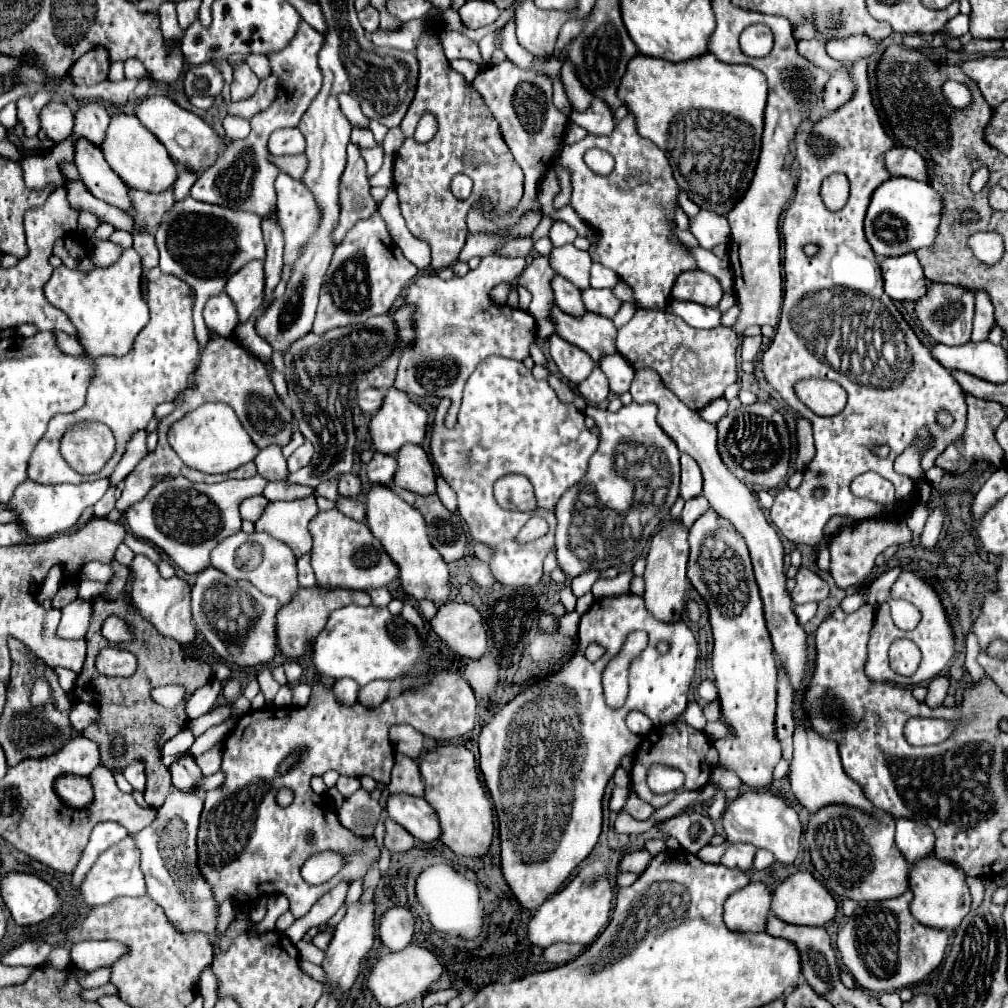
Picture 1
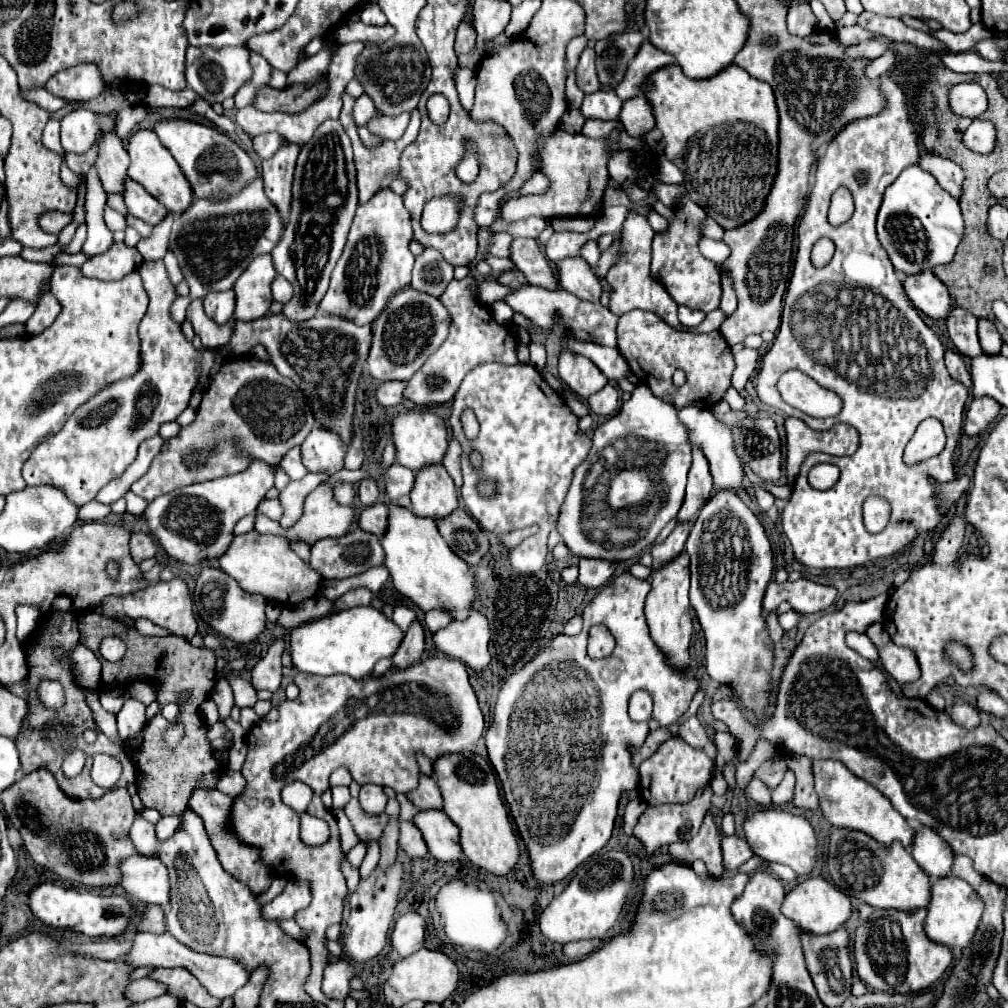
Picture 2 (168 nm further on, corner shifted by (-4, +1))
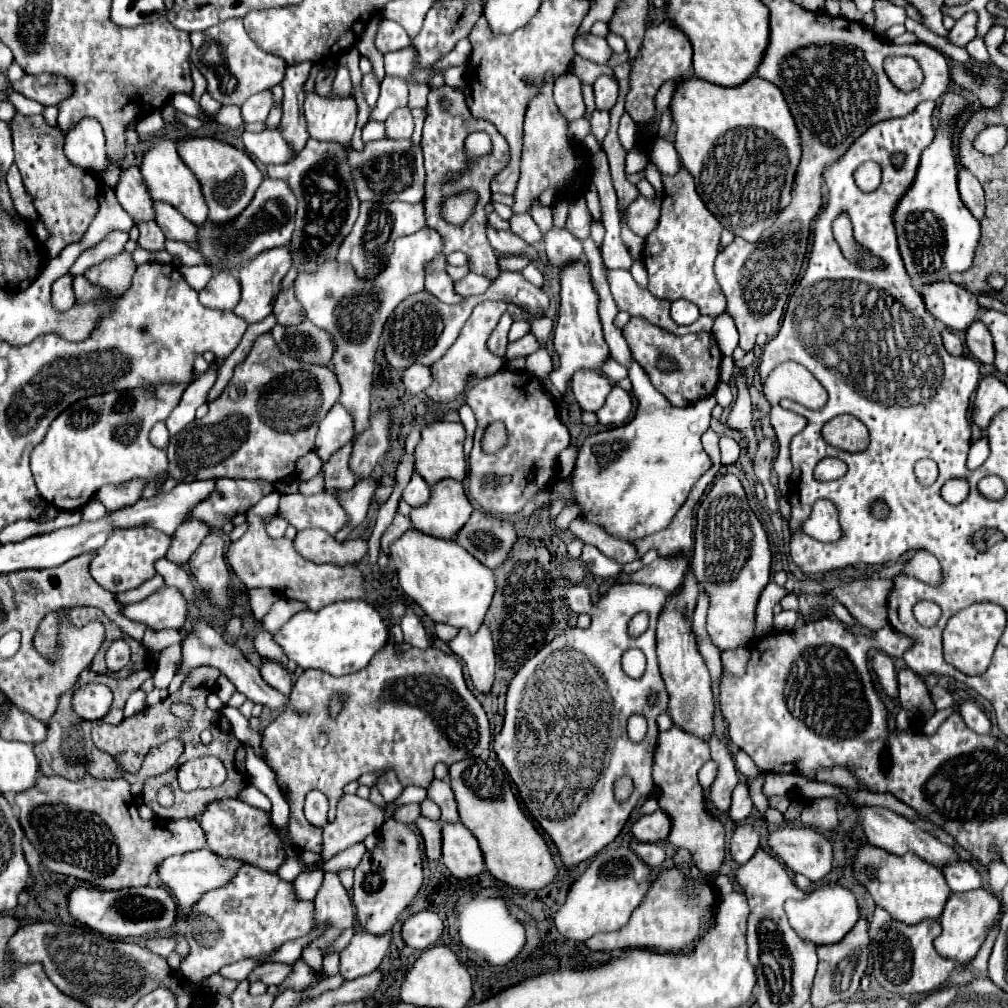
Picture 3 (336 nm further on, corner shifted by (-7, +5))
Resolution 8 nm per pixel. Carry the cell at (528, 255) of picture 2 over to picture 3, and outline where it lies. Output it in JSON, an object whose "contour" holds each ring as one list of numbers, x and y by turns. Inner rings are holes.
{"contour":[[490,224,486,226,486,236,488,236,488,242,494,250,498,250,498,254,502,256,512,256,512,254,522,254,524,248,528,246,524,240,520,240,516,234,512,234,510,230,508,232,502,232,502,230,494,230]]}

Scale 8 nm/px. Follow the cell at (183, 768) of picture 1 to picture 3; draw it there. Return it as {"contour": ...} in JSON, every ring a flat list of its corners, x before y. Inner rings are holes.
{"contour":[[220,800,212,802,208,810,200,816,200,826,206,832,208,848,222,858,240,858,248,864,264,868,268,872,276,872,284,860,282,842,270,824,270,816,264,810,252,808,242,800]]}

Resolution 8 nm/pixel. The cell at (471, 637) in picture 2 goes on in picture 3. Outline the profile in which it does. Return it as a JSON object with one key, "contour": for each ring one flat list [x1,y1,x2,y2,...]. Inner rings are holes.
{"contour":[[484,624,474,634,468,630,460,630,460,634,448,646,464,662,474,688,482,694,490,694,494,684,496,656,488,626]]}

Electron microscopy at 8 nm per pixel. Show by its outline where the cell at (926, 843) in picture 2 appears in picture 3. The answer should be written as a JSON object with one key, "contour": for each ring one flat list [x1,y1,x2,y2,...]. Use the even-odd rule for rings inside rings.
{"contour":[[958,862,952,866,944,866,942,872,952,892,970,892,970,890,978,890,986,886,984,874,970,862]]}

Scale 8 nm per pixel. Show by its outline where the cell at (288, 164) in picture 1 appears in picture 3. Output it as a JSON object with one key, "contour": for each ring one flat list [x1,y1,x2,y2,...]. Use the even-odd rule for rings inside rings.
{"contour":[[190,61,191,76,194,84,194,88,191,94,191,97,199,103,199,100,203,93,206,91,206,80,205,77,200,73,200,71,194,66]]}

